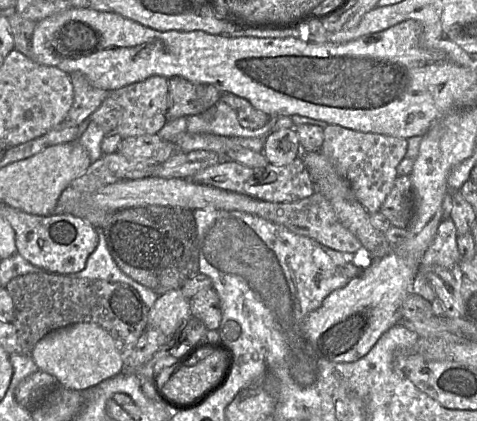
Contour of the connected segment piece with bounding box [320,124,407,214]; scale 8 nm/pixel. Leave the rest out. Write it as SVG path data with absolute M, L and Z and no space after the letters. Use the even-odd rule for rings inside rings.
M328 124L323 128L324 140L320 151L348 181L355 198L370 213L379 211L391 191L397 167L406 156L407 140L377 133L367 133Z

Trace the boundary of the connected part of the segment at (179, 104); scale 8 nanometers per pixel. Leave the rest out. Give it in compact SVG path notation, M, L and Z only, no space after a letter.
M180 76L169 78L168 84L166 122L201 114L214 106L222 94L212 84L192 83Z

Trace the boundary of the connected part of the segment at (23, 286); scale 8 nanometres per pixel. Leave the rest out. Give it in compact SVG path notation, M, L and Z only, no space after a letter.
M42 270L13 278L5 289L14 302L12 324L26 354L30 354L37 342L49 332L87 322L105 329L123 357L123 352L129 354L148 327L149 308L138 292L125 283L78 278Z

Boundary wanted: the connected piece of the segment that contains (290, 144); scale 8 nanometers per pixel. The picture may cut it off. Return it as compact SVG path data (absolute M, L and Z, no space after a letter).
M294 128L273 130L265 137L263 155L269 164L285 166L299 154L299 138Z

